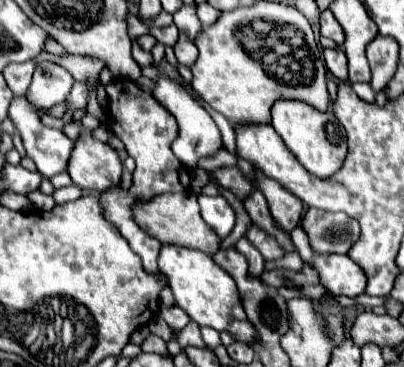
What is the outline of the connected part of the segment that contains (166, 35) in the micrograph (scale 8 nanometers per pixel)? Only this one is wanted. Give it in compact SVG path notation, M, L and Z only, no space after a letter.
M169 25L169 27L163 28L151 28L151 35L157 37L159 43L167 45L167 47L175 47L177 39L179 39L179 31L175 25Z

